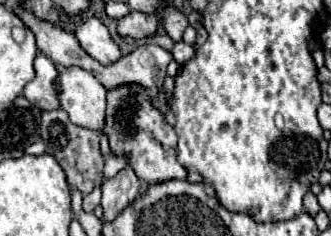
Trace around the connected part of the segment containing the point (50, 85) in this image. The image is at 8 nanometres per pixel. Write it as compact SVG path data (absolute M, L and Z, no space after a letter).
M37 54L35 78L25 86L23 96L33 106L37 106L39 110L45 110L45 112L61 108L61 102L59 102L61 88L59 88L57 76L59 76L59 72L57 72L53 60L49 60L49 56L45 56L45 54Z

